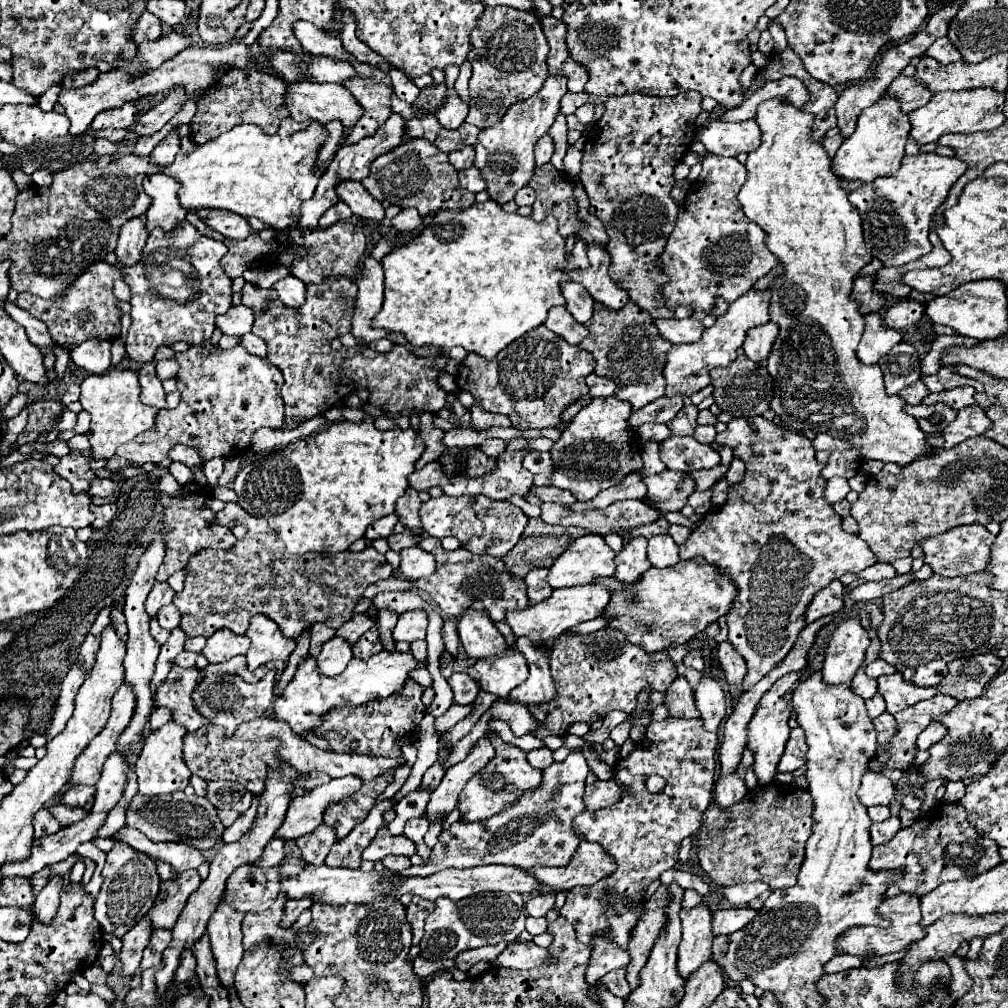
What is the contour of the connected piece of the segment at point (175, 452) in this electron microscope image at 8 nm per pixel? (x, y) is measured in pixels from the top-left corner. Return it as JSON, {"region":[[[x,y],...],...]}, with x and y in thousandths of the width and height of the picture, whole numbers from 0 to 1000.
{"region":[[[176,441],[168,447],[168,453],[172,457],[180,457],[184,459],[188,465],[201,465],[199,459],[199,451],[195,451],[195,447],[191,447],[191,443],[184,443],[184,441]]]}

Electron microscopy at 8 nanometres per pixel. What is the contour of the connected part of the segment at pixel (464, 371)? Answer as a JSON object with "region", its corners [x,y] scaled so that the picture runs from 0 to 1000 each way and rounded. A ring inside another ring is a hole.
{"region":[[[541,322],[527,326],[505,340],[491,356],[483,358],[473,350],[463,350],[455,362],[453,382],[477,396],[481,408],[497,410],[507,416],[511,426],[537,426],[555,420],[557,408],[574,394],[582,392],[580,374],[588,370],[590,356],[584,348],[564,342]]]}

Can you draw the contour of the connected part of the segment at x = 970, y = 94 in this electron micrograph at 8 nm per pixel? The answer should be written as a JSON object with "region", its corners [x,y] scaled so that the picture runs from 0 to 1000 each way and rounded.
{"region":[[[963,88],[963,90],[938,90],[938,92],[930,92],[926,94],[926,98],[918,104],[912,106],[910,110],[902,112],[904,118],[904,136],[908,138],[908,142],[912,146],[930,140],[932,136],[939,134],[939,132],[969,132],[969,130],[979,130],[979,128],[989,128],[997,122],[997,114],[995,114],[995,100],[997,94],[991,94],[985,88]]]}

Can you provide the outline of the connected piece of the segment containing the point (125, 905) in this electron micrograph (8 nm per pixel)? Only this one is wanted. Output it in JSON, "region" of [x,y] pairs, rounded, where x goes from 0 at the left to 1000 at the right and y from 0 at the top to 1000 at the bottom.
{"region":[[[114,834],[112,842],[106,846],[102,872],[104,874],[100,878],[100,886],[94,892],[94,912],[102,924],[122,930],[124,924],[132,920],[132,916],[140,914],[140,910],[148,904],[148,900],[152,898],[152,892],[158,886],[160,872],[156,868],[156,858],[148,848],[134,844],[126,836]]]}

